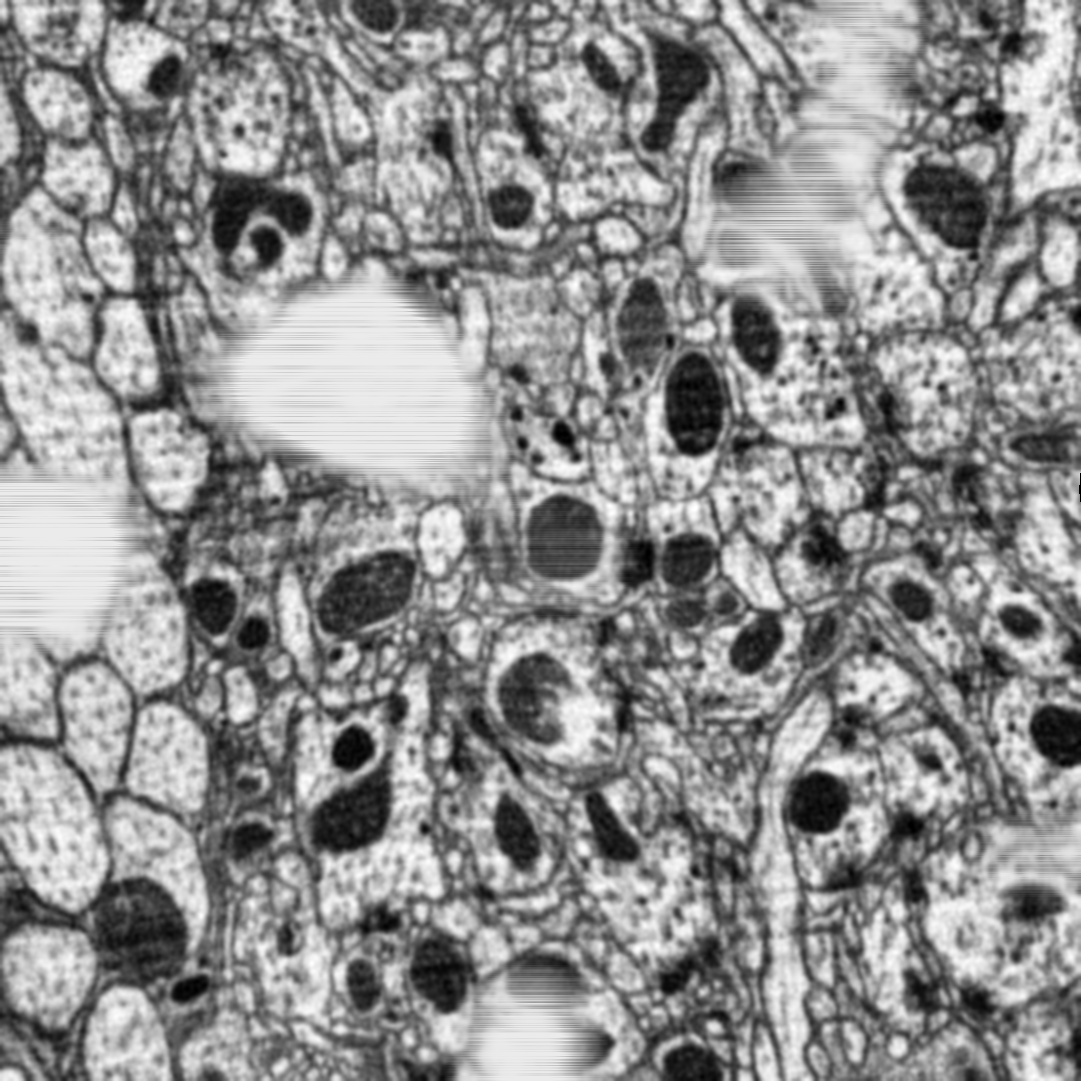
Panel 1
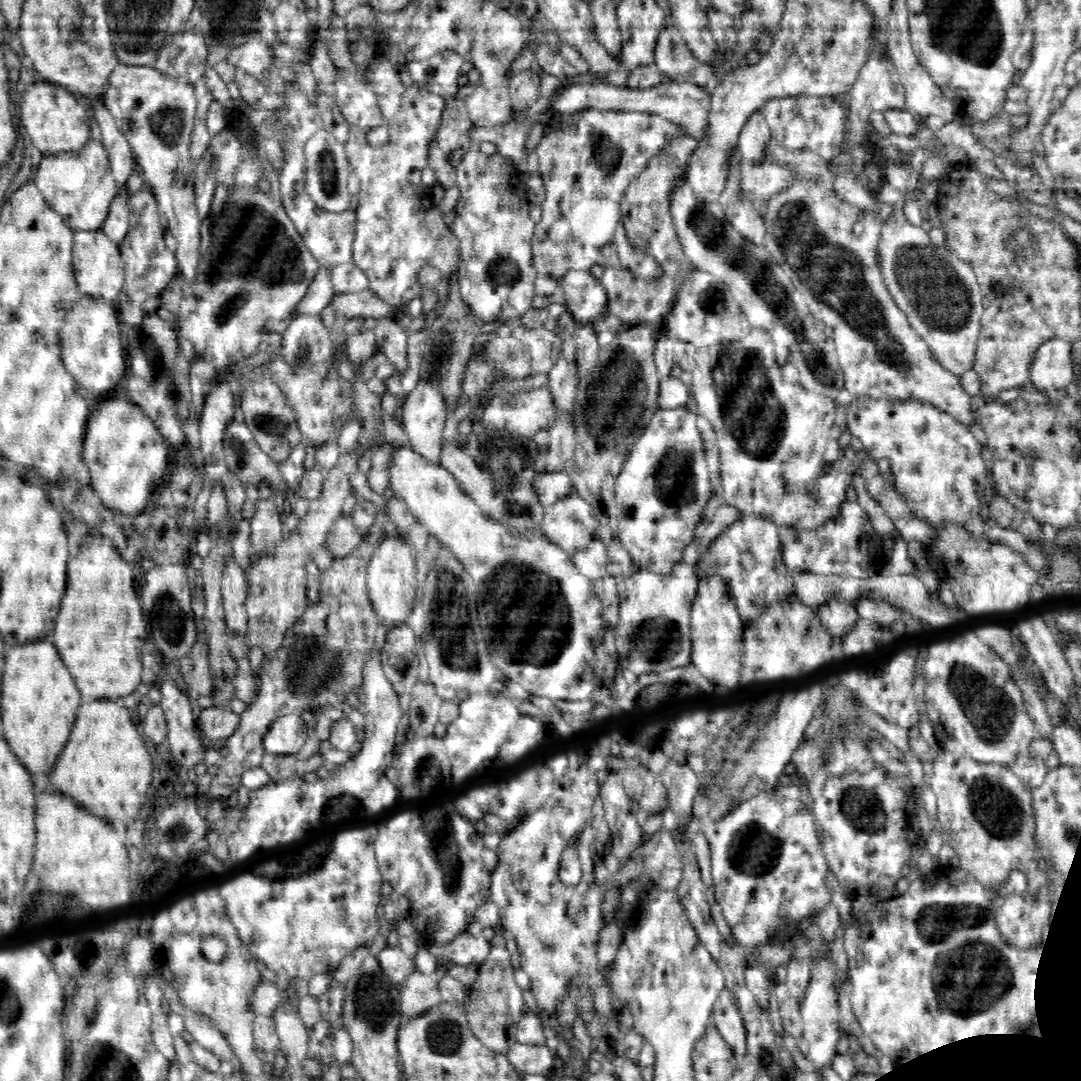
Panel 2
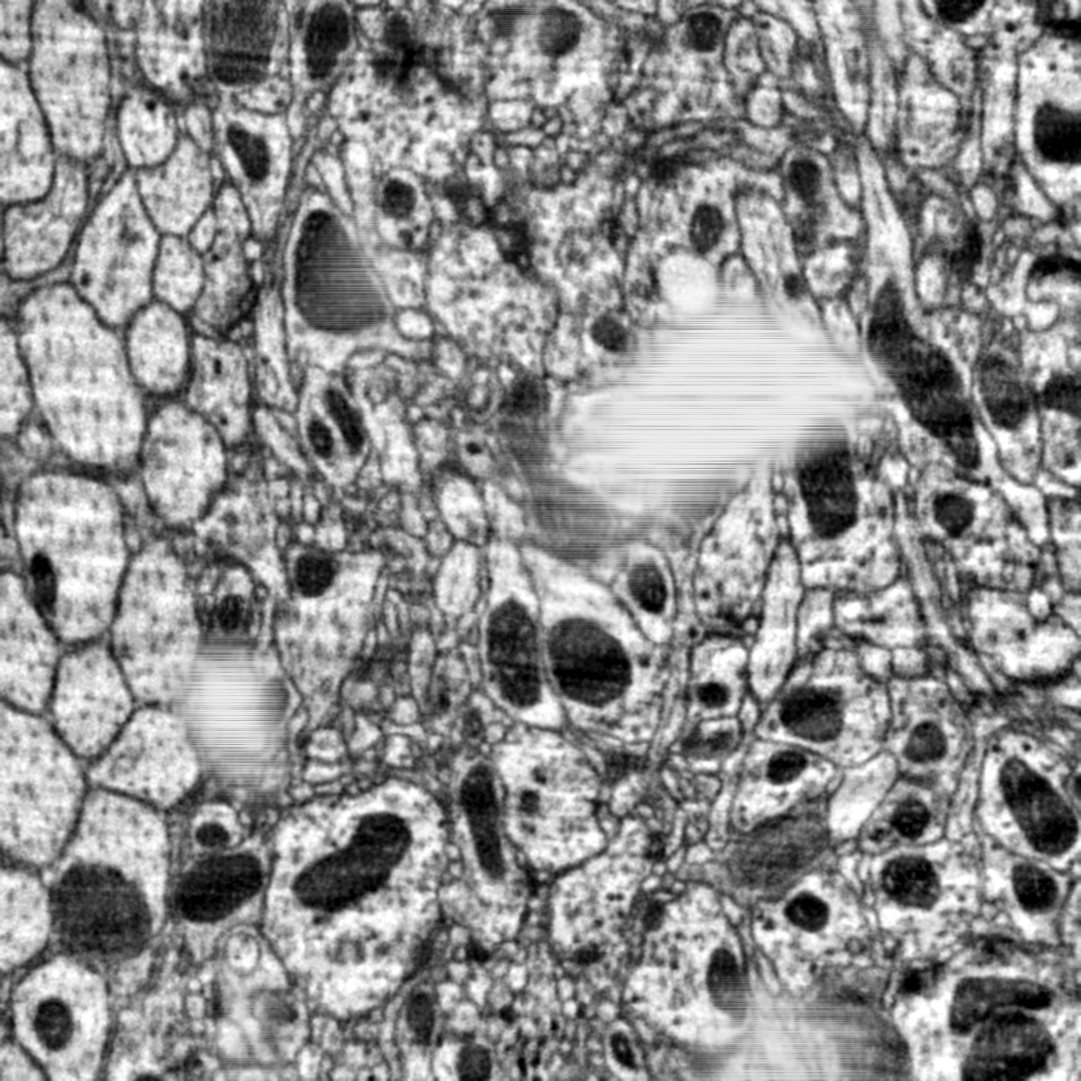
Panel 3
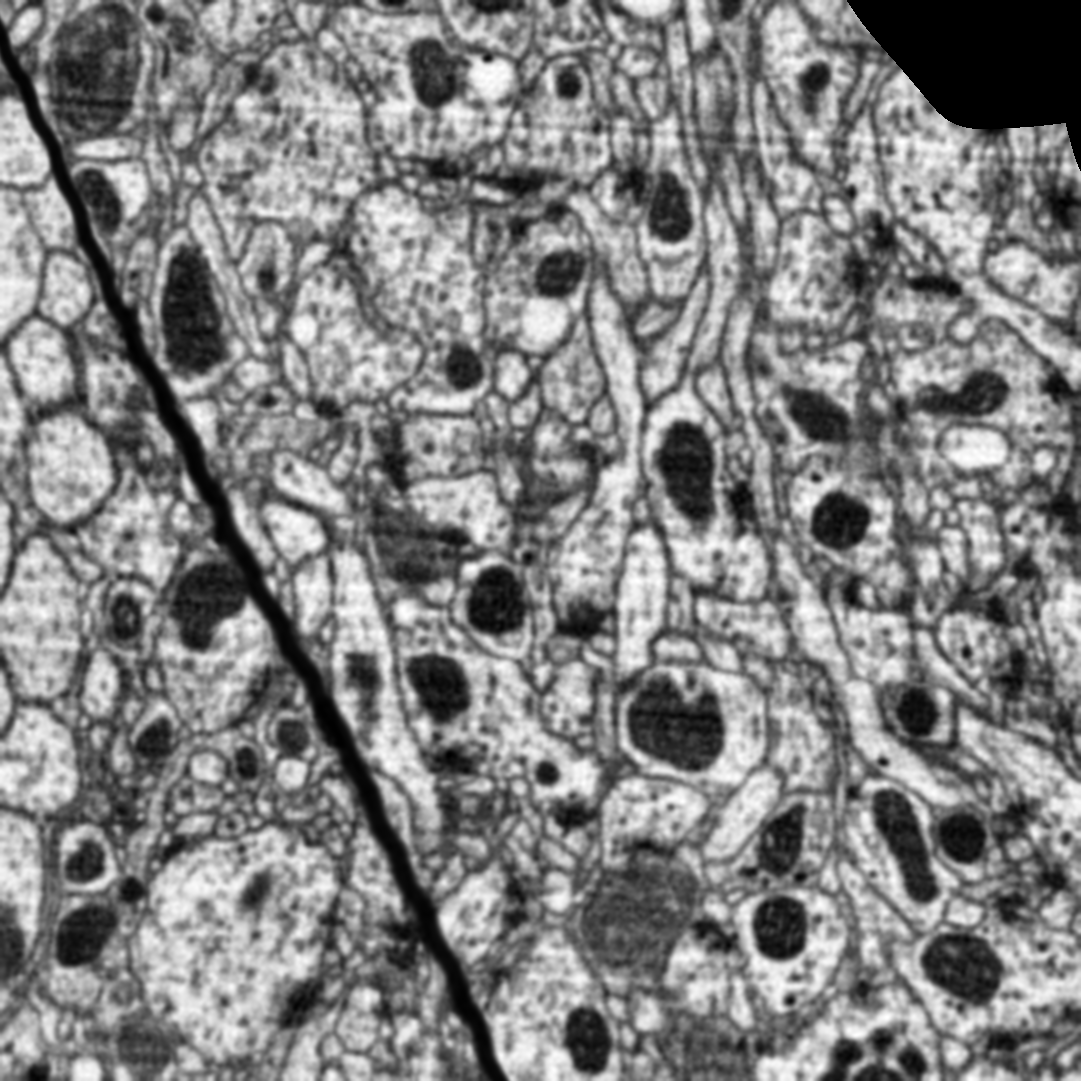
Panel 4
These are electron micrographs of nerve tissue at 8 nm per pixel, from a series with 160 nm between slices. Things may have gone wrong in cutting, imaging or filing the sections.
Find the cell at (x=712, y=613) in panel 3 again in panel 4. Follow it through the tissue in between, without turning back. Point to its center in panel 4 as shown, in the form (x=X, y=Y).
(x=585, y=563)

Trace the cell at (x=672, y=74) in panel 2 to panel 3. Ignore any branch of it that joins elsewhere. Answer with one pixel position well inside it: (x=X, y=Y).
(x=765, y=106)

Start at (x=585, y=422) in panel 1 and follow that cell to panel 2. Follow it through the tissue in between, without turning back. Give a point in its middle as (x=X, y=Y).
(x=562, y=434)

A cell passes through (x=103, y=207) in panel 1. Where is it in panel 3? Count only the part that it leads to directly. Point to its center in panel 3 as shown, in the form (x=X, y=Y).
(x=176, y=194)

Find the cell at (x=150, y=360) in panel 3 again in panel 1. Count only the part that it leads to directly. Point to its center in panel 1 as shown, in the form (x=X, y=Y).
(x=127, y=361)

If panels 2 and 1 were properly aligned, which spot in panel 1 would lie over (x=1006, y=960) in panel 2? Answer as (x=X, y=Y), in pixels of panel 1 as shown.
(x=1063, y=886)

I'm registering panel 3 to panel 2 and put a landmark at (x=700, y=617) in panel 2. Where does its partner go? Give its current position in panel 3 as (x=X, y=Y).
(x=759, y=679)

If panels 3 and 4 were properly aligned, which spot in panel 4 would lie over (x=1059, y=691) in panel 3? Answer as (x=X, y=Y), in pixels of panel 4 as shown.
(x=936, y=720)

